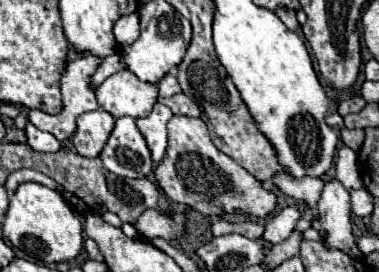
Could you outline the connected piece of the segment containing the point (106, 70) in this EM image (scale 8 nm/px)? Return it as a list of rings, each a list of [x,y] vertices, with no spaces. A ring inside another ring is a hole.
[[[116,52],[114,56],[108,56],[108,58],[102,62],[102,66],[96,70],[96,74],[92,76],[92,88],[100,86],[108,76],[112,76],[112,74],[118,72],[118,70],[122,70],[124,66],[126,66],[126,64],[124,64],[120,52]]]

